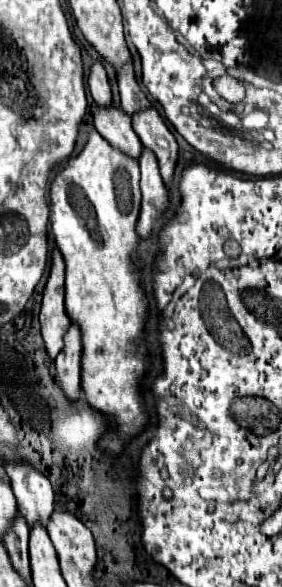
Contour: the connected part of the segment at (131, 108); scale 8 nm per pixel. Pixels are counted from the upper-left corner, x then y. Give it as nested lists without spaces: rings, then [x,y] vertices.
[[[128,63],[118,71],[118,87],[120,87],[120,99],[122,99],[122,109],[132,115],[138,109],[144,109],[150,105],[146,95],[142,93],[136,75],[134,75],[134,65]]]

